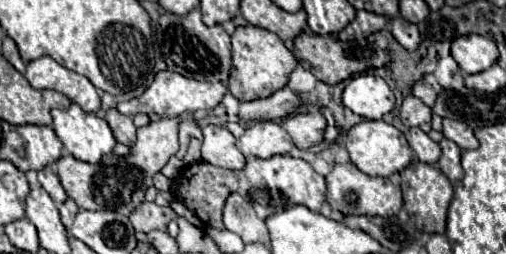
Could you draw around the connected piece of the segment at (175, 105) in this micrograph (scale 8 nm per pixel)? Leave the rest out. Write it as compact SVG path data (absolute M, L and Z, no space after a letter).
M160 71L152 85L136 99L132 101L126 101L126 103L118 103L118 111L122 115L138 115L138 113L146 113L146 115L160 115L160 117L174 117L174 115L180 115L180 113L188 113L188 111L198 111L198 109L212 109L216 107L224 93L228 89L222 85L222 83L202 83L202 81L196 81L196 79L188 79L180 73L172 73L172 71Z

